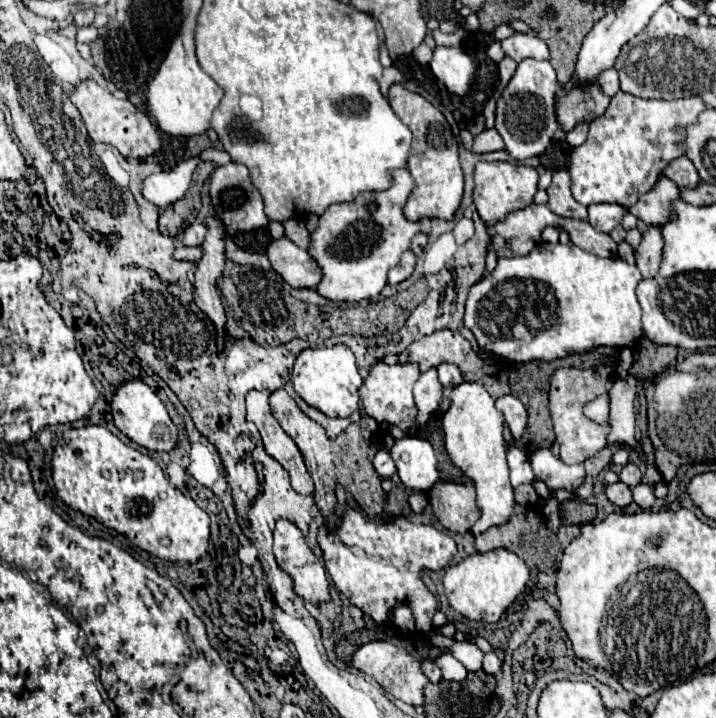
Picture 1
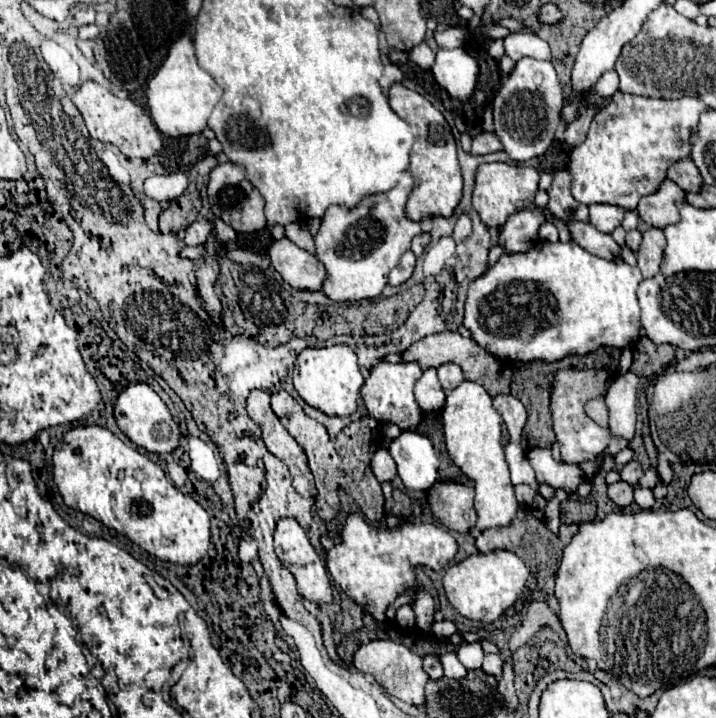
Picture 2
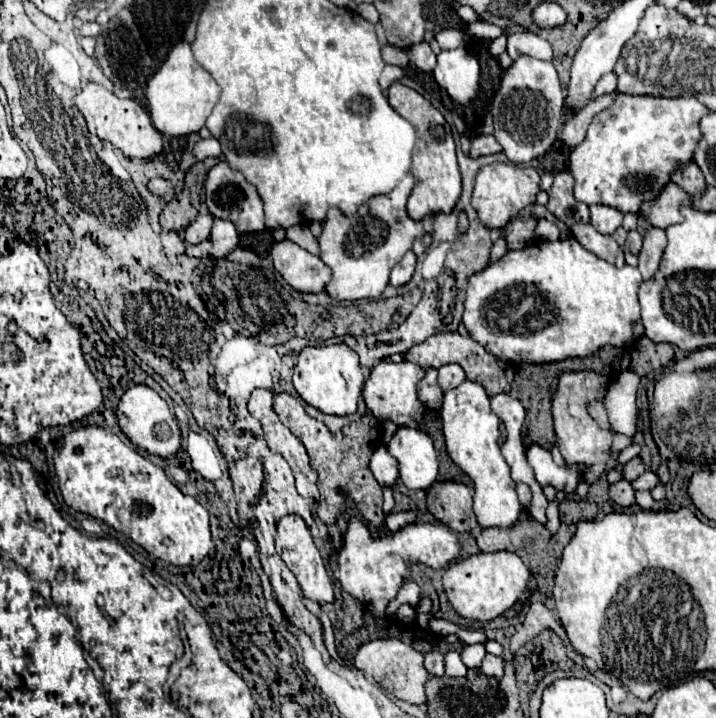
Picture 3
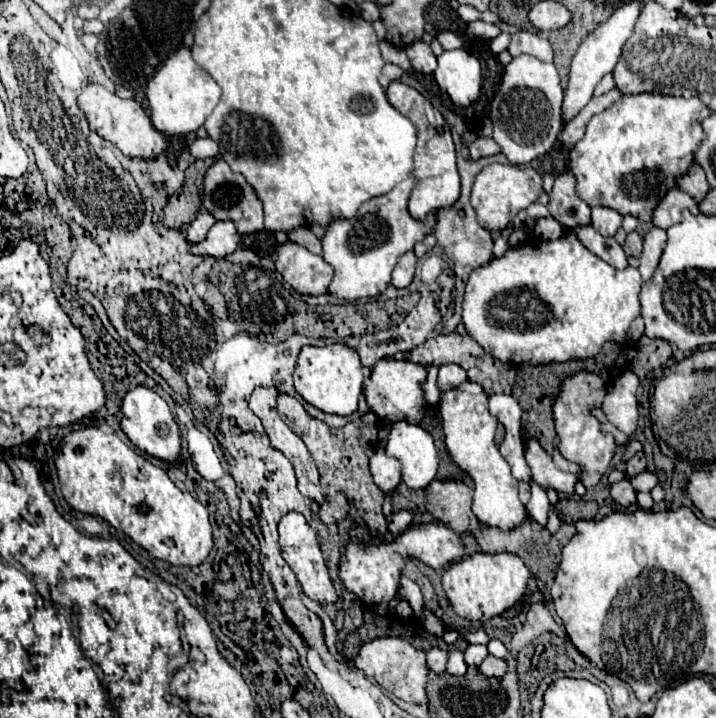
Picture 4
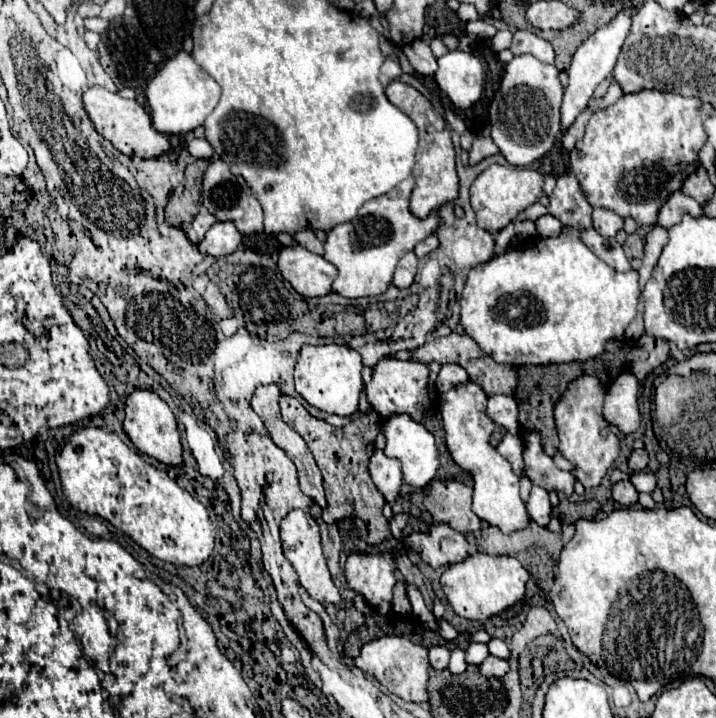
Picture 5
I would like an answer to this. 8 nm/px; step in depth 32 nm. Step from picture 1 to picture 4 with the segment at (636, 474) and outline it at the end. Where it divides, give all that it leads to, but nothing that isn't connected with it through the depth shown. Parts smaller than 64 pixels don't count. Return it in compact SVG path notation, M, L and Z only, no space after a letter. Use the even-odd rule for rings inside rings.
M644 452L634 454L634 456L626 462L626 474L628 474L628 478L632 478L632 476L644 472L644 470L646 470L646 456L644 456Z

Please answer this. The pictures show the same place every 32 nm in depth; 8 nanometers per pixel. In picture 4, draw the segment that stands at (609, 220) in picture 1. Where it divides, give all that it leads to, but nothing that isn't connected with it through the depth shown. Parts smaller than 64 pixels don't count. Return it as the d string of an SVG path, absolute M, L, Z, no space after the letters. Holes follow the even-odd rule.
M594 206L592 208L592 226L602 234L602 236L614 236L616 230L622 226L622 216L610 208L604 206Z

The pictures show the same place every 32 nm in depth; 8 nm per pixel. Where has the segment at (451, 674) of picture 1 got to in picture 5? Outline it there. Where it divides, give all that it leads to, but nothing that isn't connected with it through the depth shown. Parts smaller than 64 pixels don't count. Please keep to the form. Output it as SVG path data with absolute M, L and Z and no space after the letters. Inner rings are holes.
M456 648L456 650L452 652L452 656L450 656L450 664L448 664L448 670L450 670L452 674L464 674L464 670L466 670L464 650Z

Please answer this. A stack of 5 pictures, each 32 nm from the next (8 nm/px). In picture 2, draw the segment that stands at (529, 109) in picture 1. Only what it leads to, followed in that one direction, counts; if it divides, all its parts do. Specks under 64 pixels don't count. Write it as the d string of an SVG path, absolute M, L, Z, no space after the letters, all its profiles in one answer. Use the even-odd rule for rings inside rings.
M520 58L512 72L504 78L502 88L498 90L492 112L494 112L494 132L500 138L504 152L514 162L526 162L530 158L542 156L558 128L560 120L560 104L564 102L562 86L556 78L556 70L552 62L542 62L534 58Z

